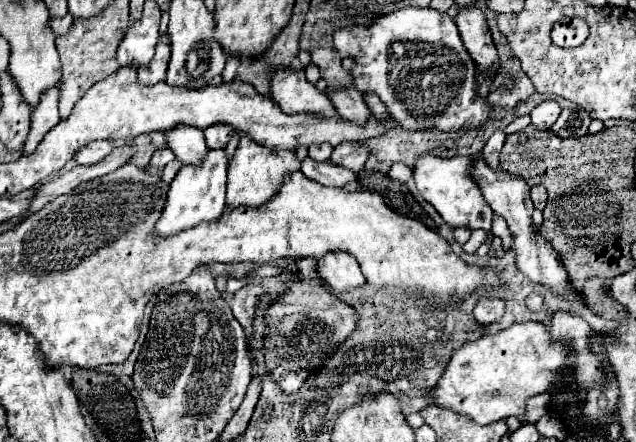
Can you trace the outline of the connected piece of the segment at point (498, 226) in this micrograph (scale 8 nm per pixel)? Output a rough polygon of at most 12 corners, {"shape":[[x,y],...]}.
{"shape":[[500,215],[492,219],[492,235],[502,239],[506,251],[510,249],[510,233]]}

